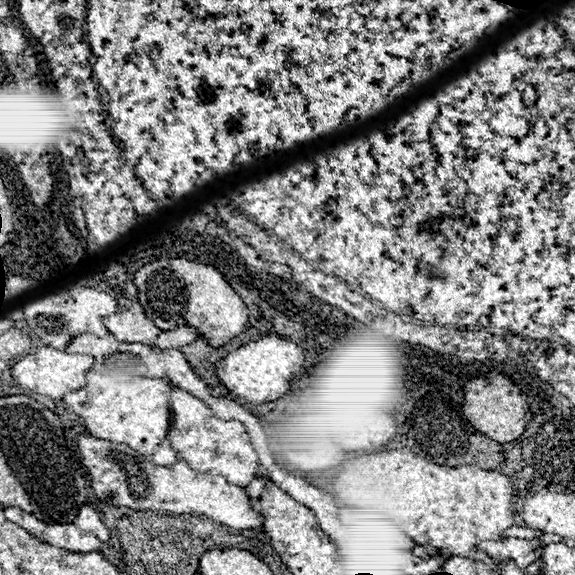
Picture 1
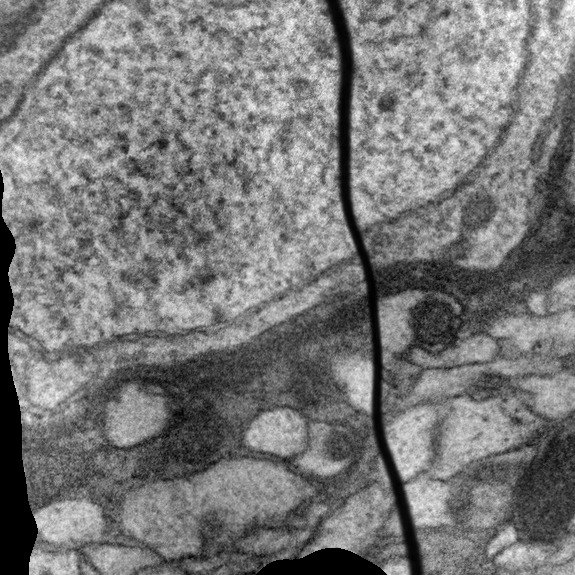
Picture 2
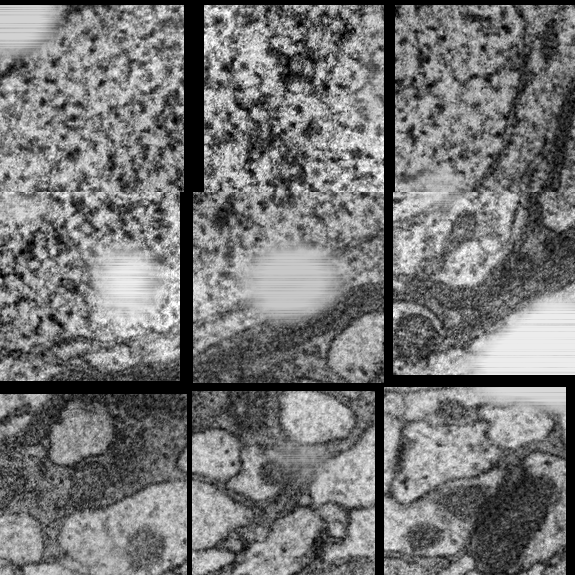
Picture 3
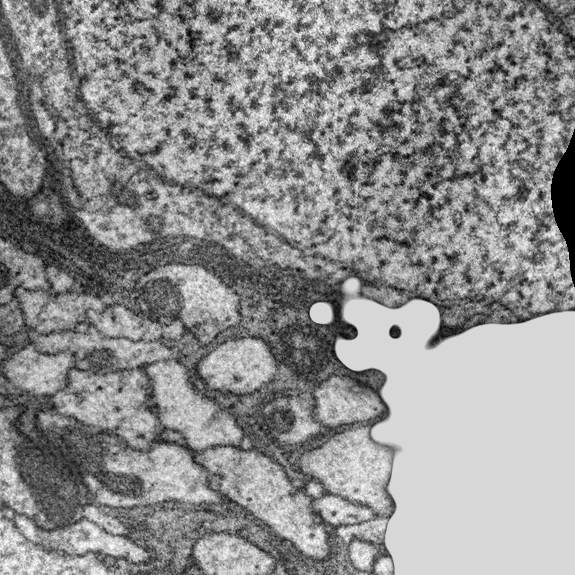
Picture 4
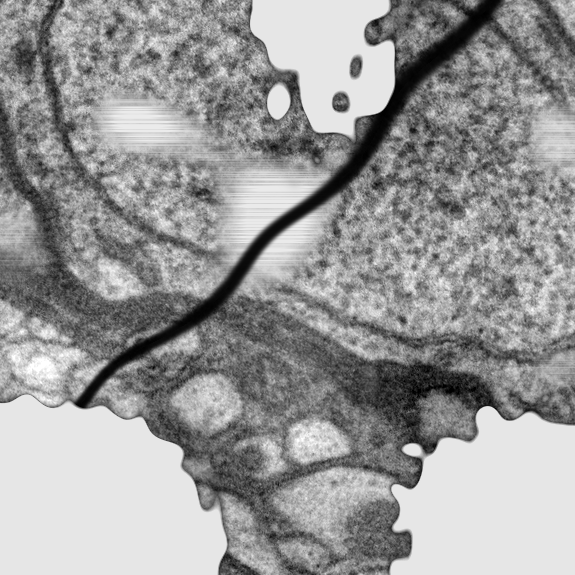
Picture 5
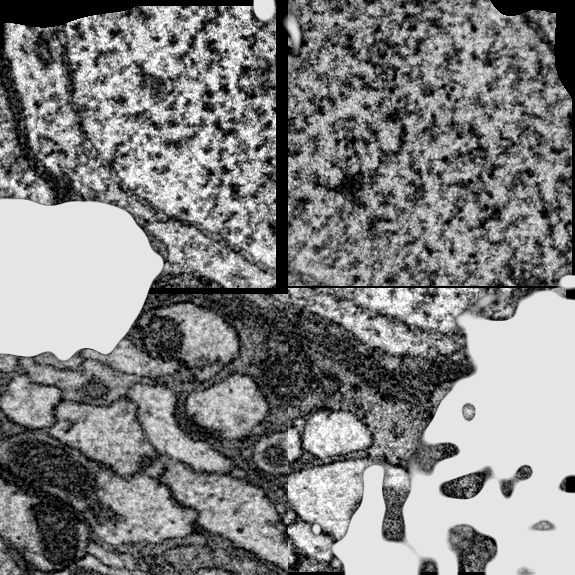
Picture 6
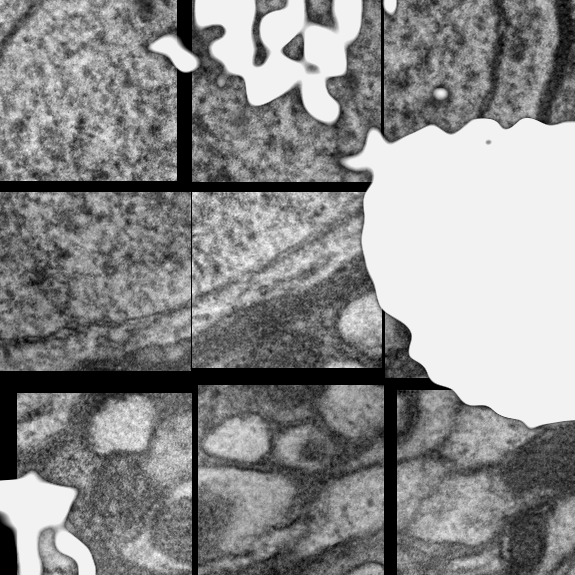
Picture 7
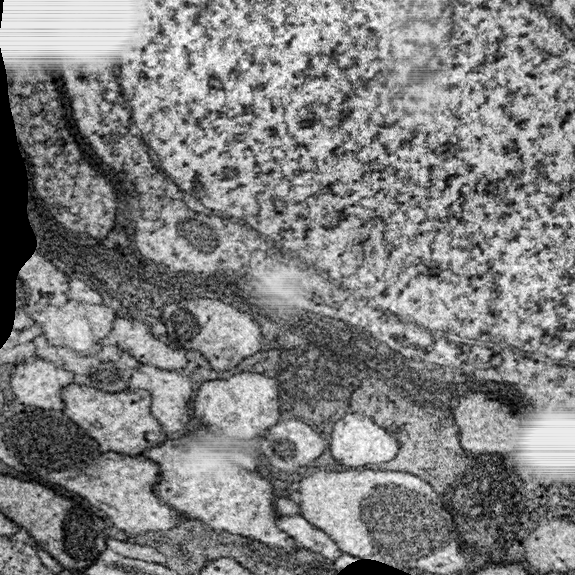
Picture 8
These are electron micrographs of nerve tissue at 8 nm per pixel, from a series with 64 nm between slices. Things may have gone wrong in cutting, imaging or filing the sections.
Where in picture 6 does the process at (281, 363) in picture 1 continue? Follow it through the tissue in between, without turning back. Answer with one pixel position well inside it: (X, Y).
(229, 410)

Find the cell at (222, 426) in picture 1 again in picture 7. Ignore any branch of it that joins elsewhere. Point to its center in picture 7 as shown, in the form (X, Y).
(436, 405)

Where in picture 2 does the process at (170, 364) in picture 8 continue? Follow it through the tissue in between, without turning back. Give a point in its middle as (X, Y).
(481, 348)

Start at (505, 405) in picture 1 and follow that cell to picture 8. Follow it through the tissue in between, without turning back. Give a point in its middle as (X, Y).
(489, 426)

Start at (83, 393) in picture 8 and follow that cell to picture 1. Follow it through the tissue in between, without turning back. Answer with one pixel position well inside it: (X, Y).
(136, 413)

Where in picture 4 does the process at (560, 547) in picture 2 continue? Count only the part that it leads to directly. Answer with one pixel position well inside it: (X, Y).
(80, 538)

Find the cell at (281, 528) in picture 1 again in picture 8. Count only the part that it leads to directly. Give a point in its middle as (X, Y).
(208, 488)

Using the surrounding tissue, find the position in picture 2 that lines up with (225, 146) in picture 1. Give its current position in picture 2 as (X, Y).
(397, 122)

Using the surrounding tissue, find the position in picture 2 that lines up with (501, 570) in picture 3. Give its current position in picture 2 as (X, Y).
(546, 542)

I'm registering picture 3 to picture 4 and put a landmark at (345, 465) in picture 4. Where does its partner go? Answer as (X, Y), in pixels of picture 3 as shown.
(213, 518)

